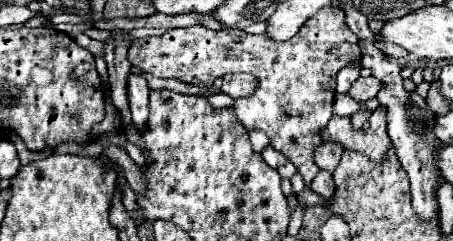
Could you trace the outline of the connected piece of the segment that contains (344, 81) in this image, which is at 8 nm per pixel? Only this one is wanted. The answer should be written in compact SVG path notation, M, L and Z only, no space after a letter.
M350 63L348 67L342 67L342 71L336 77L336 91L346 93L348 87L352 85L352 81L354 81L354 71L360 71L360 69L362 69L360 63Z

